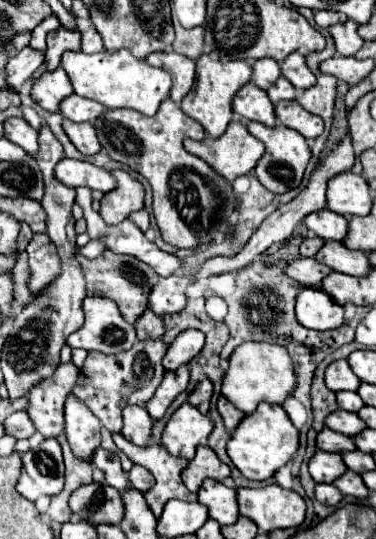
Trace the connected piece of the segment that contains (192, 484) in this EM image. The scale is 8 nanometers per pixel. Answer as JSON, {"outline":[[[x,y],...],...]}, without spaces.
{"outline":[[[197,446],[195,458],[189,462],[189,466],[183,472],[183,482],[191,492],[197,492],[205,478],[221,482],[227,476],[229,476],[229,466],[223,464],[209,446]]]}

